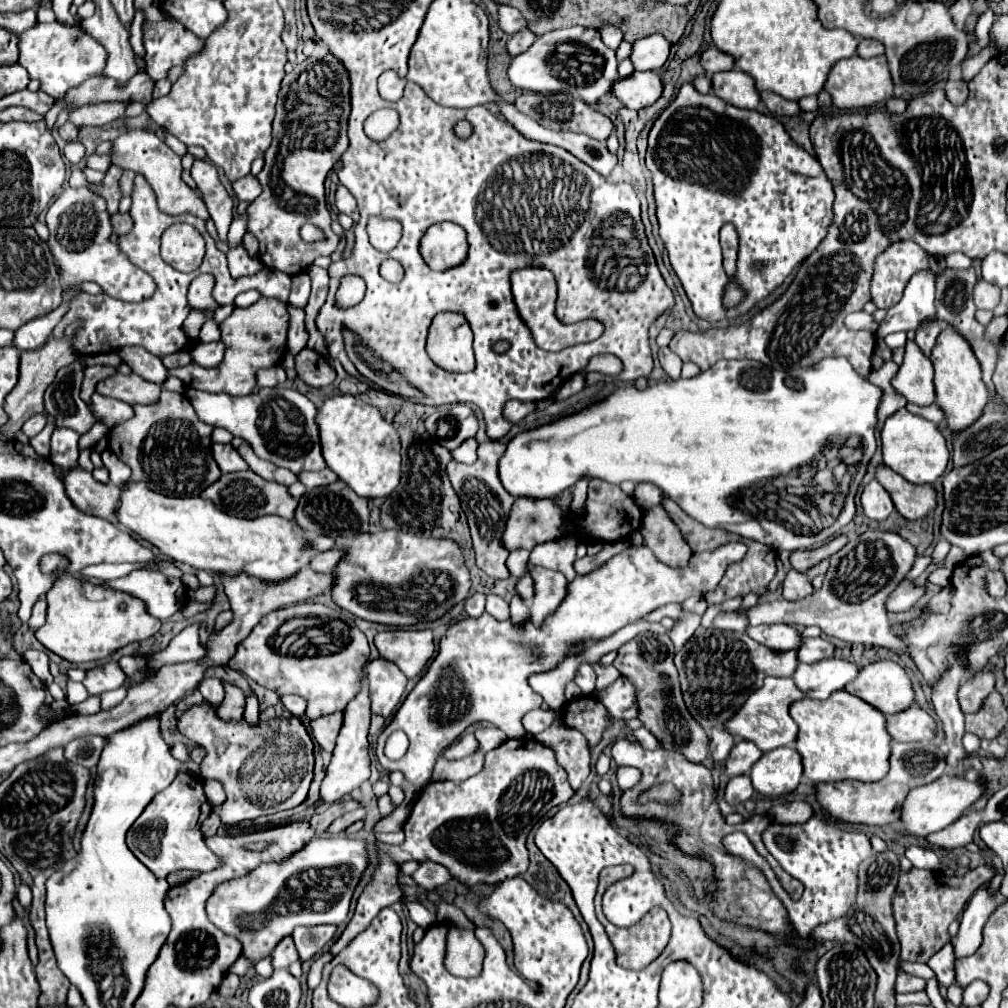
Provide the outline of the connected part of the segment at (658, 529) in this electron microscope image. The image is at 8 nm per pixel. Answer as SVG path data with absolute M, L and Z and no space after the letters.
M660 505L648 509L642 519L640 533L644 535L646 545L652 549L652 553L668 567L686 567L692 551L688 543L682 539L682 533L678 527L674 527L674 521L662 511Z

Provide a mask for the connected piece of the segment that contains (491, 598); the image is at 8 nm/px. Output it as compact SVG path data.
M494 593L488 595L486 611L488 611L492 617L496 617L496 619L508 619L508 617L510 617L510 613L508 613L508 603L506 603L500 595L494 595Z

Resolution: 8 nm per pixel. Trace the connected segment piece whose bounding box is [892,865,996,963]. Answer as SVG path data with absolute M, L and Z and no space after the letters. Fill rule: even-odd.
M990 865L972 869L970 873L960 875L960 877L948 877L944 873L934 873L934 871L916 869L916 867L902 873L896 893L892 897L896 933L902 945L900 959L926 963L936 951L940 951L950 941L948 925L962 913L972 893L980 885L988 883L994 877L994 873L996 869Z

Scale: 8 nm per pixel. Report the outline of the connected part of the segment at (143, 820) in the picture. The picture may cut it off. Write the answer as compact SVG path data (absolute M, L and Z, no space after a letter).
M178 773L170 787L162 791L162 795L156 795L150 801L150 807L146 807L140 819L134 821L134 825L130 827L126 835L128 849L160 879L176 869L212 871L214 867L218 867L218 859L206 847L204 837L200 833L202 803L206 803L202 777Z

